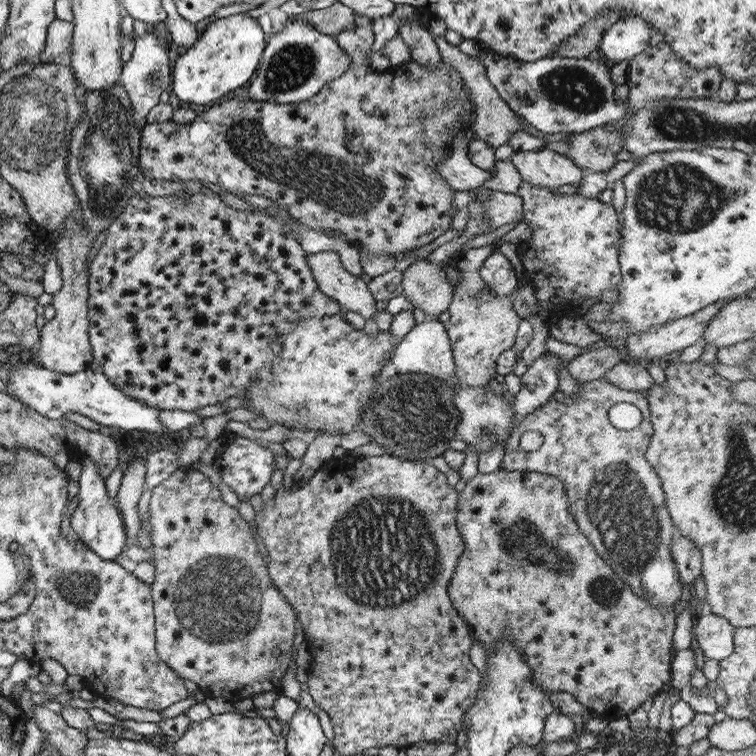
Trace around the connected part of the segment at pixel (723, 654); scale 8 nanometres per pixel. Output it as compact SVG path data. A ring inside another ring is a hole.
M705 610L695 622L693 632L705 660L720 661L731 655L734 627L721 616Z

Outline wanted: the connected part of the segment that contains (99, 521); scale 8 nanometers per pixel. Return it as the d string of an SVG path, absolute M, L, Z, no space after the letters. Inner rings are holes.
M79 458L77 461L82 469L77 480L77 506L68 518L71 530L77 534L79 541L100 556L101 560L112 561L121 554L121 548L126 544L126 534L120 512L116 507L116 501L107 495L104 481L98 475L96 464L88 458Z

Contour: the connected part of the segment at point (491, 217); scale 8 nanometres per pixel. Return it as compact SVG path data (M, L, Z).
M491 191L491 193L489 193L489 199L483 203L483 214L485 214L486 219L490 222L490 226L488 226L488 230L482 232L482 234L491 232L498 226L503 226L503 224L516 225L522 215L521 198L517 194L505 194Z

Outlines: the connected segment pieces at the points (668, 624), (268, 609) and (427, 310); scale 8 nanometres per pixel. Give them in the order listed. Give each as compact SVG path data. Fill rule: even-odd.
M504 468L489 473L477 473L467 481L464 489L456 497L455 524L463 541L463 548L457 561L453 576L448 584L448 597L452 601L457 615L467 623L472 641L481 643L484 649L489 649L497 639L507 635L522 660L533 673L530 681L537 689L545 693L567 692L575 698L581 706L588 708L594 717L609 720L619 718L633 712L645 700L651 699L670 683L670 664L673 658L671 637L675 628L675 616L671 608L653 608L649 602L637 596L630 586L621 580L605 564L605 561L596 553L593 545L579 532L576 522L568 512L568 500L562 482L545 473L529 471L506 471Z
M178 468L169 478L152 488L149 498L148 514L151 524L150 544L153 545L154 577L150 584L152 600L152 614L154 622L155 650L157 656L169 666L178 678L188 680L199 687L207 697L221 696L225 700L233 702L242 698L250 698L253 694L271 692L275 686L279 686L285 676L291 662L291 646L295 636L295 618L292 607L283 601L282 594L272 587L267 570L263 566L263 559L257 551L257 545L249 532L249 525L239 513L236 507L227 505L227 500L216 484L212 483L199 471L191 468Z
M425 259L403 270L400 291L412 308L422 310L427 319L447 310L452 297L452 285L441 272L441 263L431 264Z

